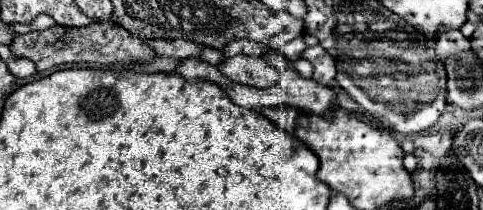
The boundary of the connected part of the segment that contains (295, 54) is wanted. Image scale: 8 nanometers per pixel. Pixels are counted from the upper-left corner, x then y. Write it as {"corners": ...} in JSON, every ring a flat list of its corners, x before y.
{"corners":[[299,37,299,39,293,39,291,43,287,43,287,47,283,49,283,53,287,55,287,61,289,63,295,63,297,59,299,59,299,55,303,53,303,37]]}

